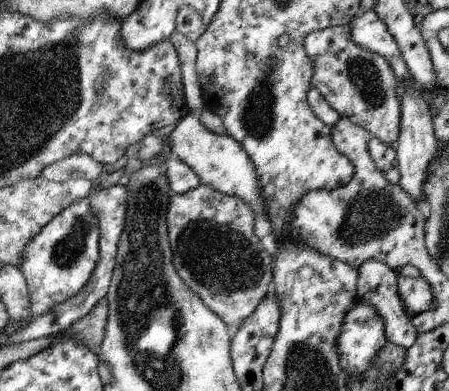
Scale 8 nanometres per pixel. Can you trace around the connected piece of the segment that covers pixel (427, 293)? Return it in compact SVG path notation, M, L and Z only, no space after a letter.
M397 273L397 285L399 301L410 318L433 307L433 291L423 276L405 277Z

